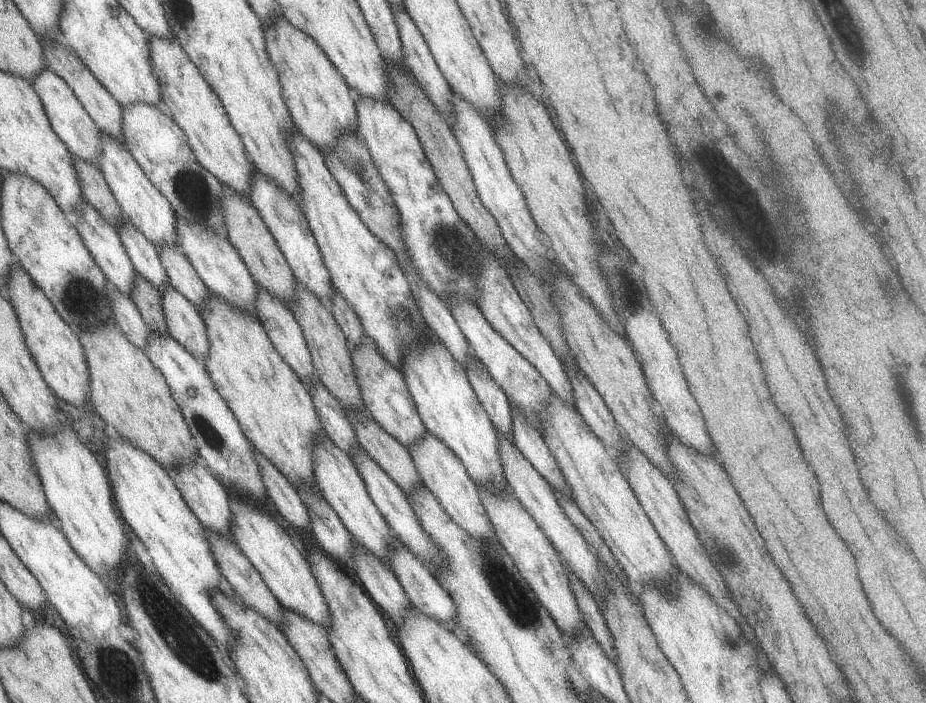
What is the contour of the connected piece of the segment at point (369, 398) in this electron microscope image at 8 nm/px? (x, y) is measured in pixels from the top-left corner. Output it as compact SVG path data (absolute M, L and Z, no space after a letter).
M362 340L361 345L355 347L348 344L355 368L356 382L361 390L363 406L368 414L400 444L408 448L411 444L418 442L426 432L424 423L417 413L411 394L408 392L403 372L393 367L376 348L372 342Z

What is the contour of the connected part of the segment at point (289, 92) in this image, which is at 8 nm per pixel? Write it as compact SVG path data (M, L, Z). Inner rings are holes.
M284 17L263 26L267 55L279 74L282 96L292 122L314 146L331 151L340 137L357 132L355 94L323 50Z

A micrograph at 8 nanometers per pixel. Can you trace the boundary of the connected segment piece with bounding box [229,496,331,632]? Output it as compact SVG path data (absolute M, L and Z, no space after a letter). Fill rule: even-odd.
M230 496L231 538L240 552L260 573L264 584L284 608L305 616L310 622L320 625L324 632L331 625L328 605L321 593L318 581L314 578L307 556L294 544L294 536L272 517L260 504ZM236 506L236 510L232 507Z

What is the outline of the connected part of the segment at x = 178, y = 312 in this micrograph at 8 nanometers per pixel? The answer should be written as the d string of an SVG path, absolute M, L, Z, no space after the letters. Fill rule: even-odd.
M172 285L161 292L168 334L203 364L209 353L209 338L201 312Z

